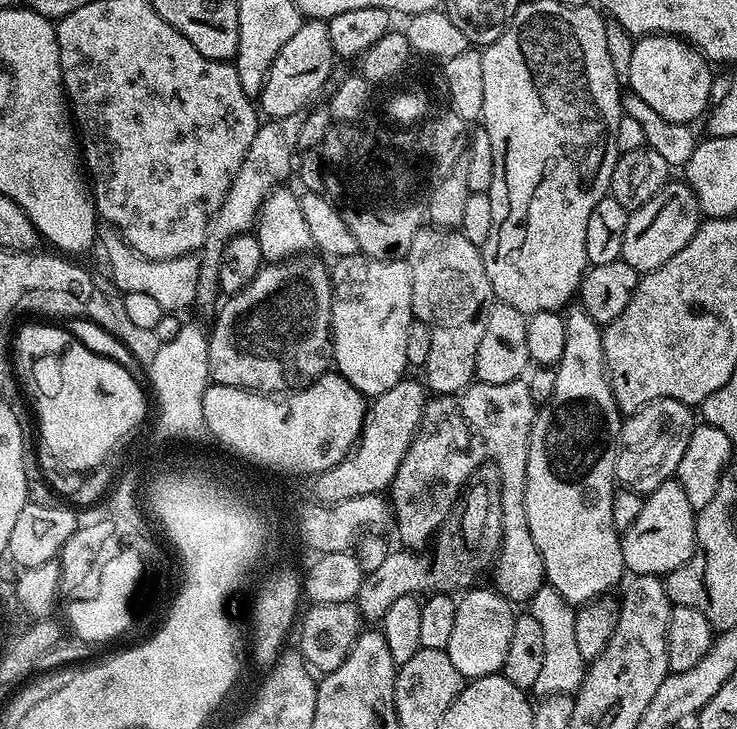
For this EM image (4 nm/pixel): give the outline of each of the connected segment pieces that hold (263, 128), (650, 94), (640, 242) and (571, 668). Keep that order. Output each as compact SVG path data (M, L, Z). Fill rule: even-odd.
M287 116L281 120L268 120L261 123L254 134L254 142L242 162L242 166L222 206L216 212L211 228L208 229L208 243L202 249L200 256L200 286L201 289L215 289L217 287L220 256L224 252L224 245L231 236L240 236L244 232L252 232L259 217L260 208L266 202L271 192L285 183L288 175L293 175L294 161L298 156L298 134L300 120L296 116ZM293 159L293 160L292 160Z
M657 34L637 39L633 43L626 68L628 84L632 87L629 88L631 95L640 98L646 106L650 106L650 110L654 110L654 114L671 124L691 125L692 120L698 119L700 115L701 119L705 115L713 99L713 69L709 61L678 38Z
M669 182L662 191L654 194L654 198L650 198L650 202L629 215L620 259L625 260L637 274L658 270L658 266L670 262L670 258L674 258L674 254L694 238L701 223L702 213L696 205L695 194L683 182Z
M545 586L532 595L530 601L530 615L536 619L542 629L543 661L542 671L538 674L538 682L534 682L531 691L538 694L537 697L566 696L575 694L584 680L586 661L578 650L576 635L574 635L574 622L577 609L566 602L550 586Z

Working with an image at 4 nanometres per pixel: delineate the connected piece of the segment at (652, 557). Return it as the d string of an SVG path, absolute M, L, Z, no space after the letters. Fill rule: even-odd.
M679 480L662 482L662 486L643 497L641 510L633 524L623 531L620 545L625 569L637 576L664 578L669 572L679 572L683 564L691 561L697 551L696 512L687 501Z

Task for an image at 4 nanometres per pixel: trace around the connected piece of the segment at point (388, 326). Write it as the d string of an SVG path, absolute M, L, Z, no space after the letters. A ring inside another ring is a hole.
M357 254L342 257L331 265L332 277L332 342L330 356L336 359L335 371L350 382L366 398L382 395L390 386L405 379L410 365L406 358L406 338L410 338L412 315L412 271L404 258L373 260L371 256Z

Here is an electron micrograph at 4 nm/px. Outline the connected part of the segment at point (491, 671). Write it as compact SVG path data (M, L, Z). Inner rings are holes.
M473 587L459 597L456 606L454 631L447 646L448 657L466 678L495 676L506 662L506 652L510 650L510 636L514 634L516 616L513 605L491 587Z

